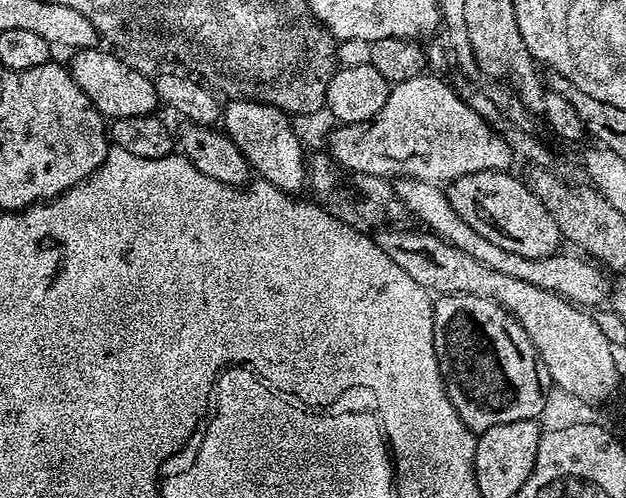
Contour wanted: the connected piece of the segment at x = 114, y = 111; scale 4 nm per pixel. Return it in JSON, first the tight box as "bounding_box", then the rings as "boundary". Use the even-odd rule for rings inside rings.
{"bounding_box":[69,46,160,121],"boundary":[[[98,46],[81,47],[72,54],[75,56],[69,62],[69,70],[73,81],[81,85],[81,93],[93,101],[100,115],[111,121],[152,114],[160,106],[154,82],[150,78],[146,79],[137,68],[130,67],[125,60],[99,50]]]}

